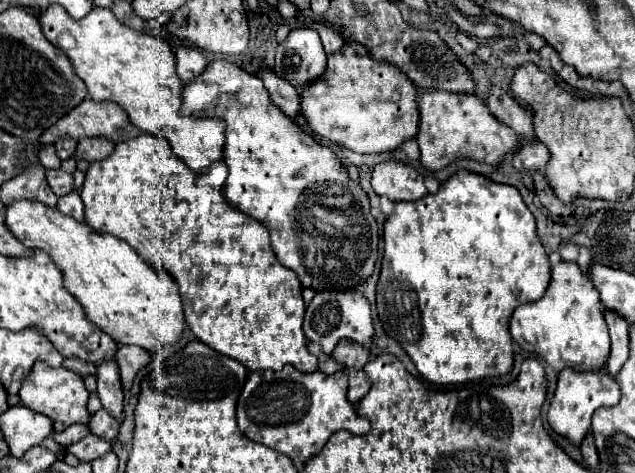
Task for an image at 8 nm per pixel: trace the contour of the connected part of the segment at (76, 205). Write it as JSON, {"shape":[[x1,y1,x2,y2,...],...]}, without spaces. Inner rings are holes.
{"shape":[[72,191,70,195,64,195,58,199,58,205,56,205,64,215,72,215,74,219,80,219,84,221,84,205,82,205,82,199,78,195,78,191]]}

